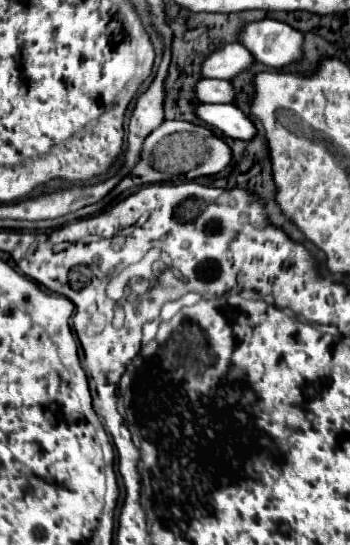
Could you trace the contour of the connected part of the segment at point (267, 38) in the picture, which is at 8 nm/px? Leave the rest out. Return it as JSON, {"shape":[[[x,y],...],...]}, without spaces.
{"shape":[[[261,20],[247,24],[239,34],[239,42],[255,56],[255,60],[269,68],[285,68],[303,60],[305,36],[285,22]]]}

